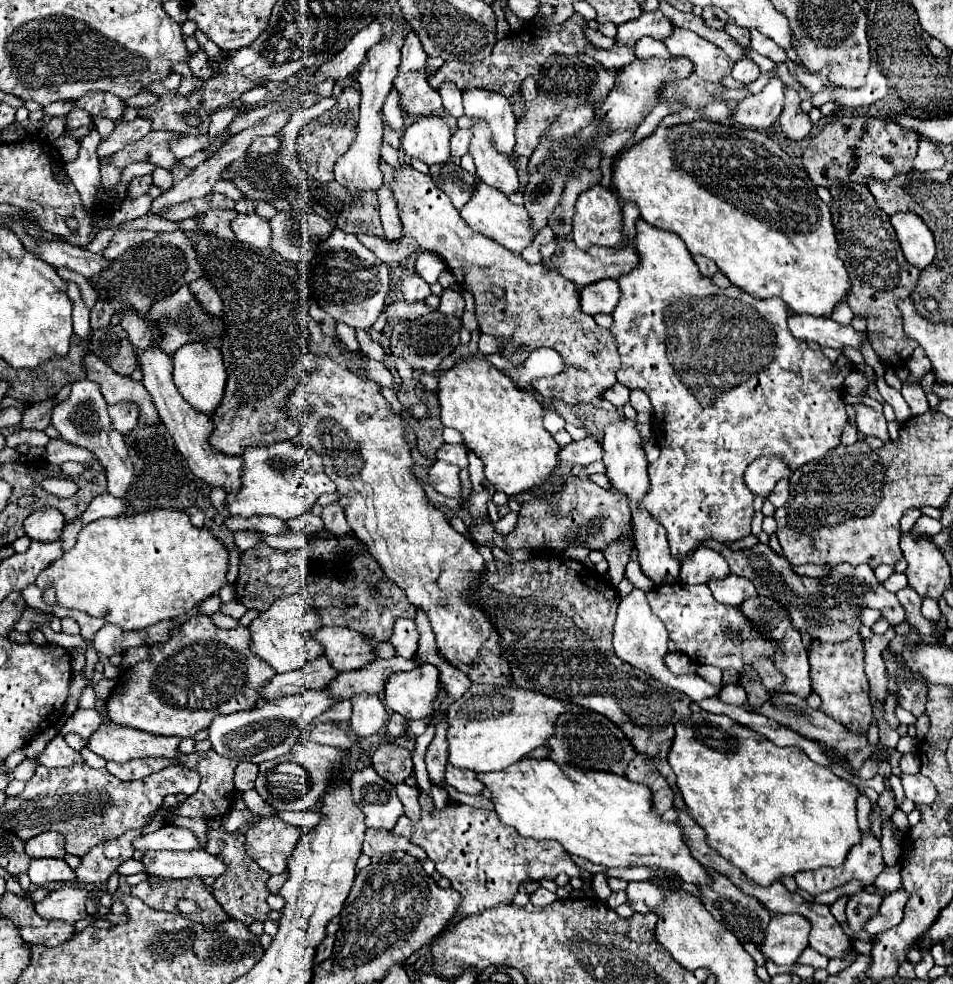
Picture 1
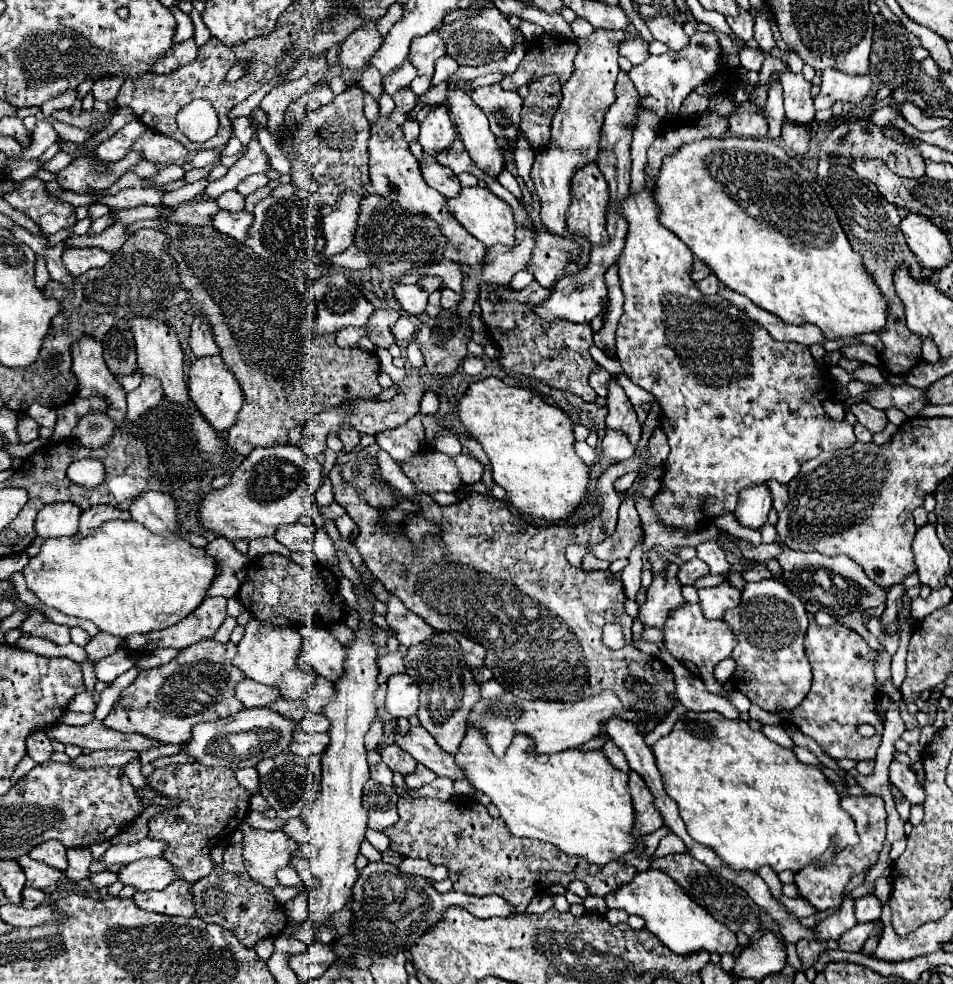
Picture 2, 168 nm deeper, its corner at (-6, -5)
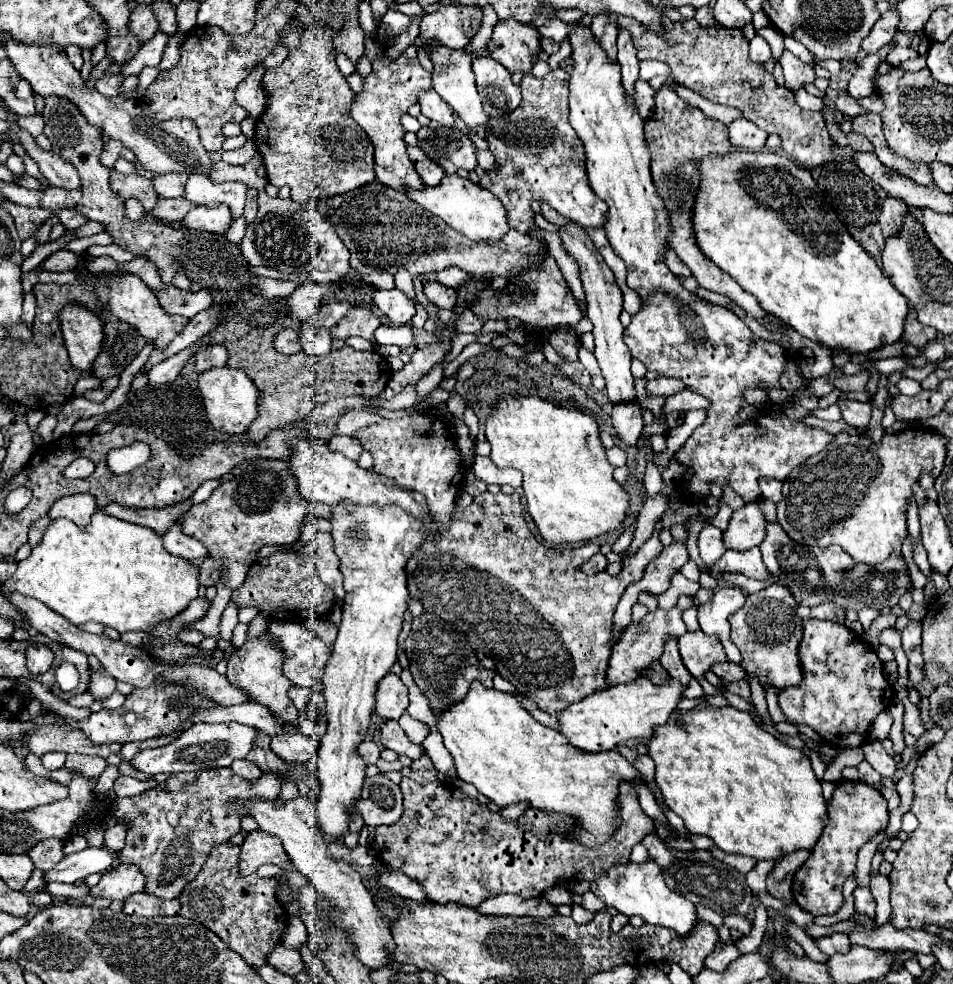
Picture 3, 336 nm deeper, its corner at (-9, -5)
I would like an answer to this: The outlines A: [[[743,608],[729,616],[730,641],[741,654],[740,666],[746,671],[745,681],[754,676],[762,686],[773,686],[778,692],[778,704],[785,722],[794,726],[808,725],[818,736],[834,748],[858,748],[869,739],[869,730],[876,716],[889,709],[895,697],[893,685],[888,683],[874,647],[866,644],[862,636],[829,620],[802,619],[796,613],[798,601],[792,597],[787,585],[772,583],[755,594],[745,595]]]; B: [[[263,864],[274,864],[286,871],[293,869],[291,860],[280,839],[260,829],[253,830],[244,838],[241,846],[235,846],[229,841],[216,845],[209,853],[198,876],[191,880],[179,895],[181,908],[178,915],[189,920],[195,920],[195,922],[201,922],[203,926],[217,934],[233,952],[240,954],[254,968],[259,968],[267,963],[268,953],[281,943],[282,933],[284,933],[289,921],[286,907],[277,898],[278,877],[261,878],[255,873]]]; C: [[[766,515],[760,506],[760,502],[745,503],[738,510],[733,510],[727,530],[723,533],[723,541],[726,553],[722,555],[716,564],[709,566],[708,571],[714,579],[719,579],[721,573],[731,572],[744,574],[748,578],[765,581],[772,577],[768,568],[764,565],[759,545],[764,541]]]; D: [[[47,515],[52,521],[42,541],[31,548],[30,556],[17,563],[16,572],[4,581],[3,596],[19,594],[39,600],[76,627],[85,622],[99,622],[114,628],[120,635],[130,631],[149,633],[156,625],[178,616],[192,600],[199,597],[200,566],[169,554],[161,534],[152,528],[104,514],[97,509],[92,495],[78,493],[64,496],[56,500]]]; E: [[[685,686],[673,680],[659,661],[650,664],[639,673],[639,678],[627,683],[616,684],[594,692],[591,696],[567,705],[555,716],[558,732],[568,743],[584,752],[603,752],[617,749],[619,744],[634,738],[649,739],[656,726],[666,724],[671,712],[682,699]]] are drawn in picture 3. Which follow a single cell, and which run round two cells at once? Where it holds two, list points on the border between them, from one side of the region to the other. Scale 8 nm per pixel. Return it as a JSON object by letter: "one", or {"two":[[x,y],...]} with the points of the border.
{"A":{"two":[[803,620],[802,634],[797,647],[803,677],[797,684],[788,686],[779,693]]},"B":{"two":[[240,846],[236,861],[237,870],[242,875],[254,873]]},"C":{"two":[[758,546],[755,545],[746,550],[727,549]]},"D":{"two":[[98,510],[90,517],[89,522],[85,526],[78,525],[64,517],[52,520]]},"E":{"two":[[639,677],[647,677],[657,684],[668,681],[670,677]]}}

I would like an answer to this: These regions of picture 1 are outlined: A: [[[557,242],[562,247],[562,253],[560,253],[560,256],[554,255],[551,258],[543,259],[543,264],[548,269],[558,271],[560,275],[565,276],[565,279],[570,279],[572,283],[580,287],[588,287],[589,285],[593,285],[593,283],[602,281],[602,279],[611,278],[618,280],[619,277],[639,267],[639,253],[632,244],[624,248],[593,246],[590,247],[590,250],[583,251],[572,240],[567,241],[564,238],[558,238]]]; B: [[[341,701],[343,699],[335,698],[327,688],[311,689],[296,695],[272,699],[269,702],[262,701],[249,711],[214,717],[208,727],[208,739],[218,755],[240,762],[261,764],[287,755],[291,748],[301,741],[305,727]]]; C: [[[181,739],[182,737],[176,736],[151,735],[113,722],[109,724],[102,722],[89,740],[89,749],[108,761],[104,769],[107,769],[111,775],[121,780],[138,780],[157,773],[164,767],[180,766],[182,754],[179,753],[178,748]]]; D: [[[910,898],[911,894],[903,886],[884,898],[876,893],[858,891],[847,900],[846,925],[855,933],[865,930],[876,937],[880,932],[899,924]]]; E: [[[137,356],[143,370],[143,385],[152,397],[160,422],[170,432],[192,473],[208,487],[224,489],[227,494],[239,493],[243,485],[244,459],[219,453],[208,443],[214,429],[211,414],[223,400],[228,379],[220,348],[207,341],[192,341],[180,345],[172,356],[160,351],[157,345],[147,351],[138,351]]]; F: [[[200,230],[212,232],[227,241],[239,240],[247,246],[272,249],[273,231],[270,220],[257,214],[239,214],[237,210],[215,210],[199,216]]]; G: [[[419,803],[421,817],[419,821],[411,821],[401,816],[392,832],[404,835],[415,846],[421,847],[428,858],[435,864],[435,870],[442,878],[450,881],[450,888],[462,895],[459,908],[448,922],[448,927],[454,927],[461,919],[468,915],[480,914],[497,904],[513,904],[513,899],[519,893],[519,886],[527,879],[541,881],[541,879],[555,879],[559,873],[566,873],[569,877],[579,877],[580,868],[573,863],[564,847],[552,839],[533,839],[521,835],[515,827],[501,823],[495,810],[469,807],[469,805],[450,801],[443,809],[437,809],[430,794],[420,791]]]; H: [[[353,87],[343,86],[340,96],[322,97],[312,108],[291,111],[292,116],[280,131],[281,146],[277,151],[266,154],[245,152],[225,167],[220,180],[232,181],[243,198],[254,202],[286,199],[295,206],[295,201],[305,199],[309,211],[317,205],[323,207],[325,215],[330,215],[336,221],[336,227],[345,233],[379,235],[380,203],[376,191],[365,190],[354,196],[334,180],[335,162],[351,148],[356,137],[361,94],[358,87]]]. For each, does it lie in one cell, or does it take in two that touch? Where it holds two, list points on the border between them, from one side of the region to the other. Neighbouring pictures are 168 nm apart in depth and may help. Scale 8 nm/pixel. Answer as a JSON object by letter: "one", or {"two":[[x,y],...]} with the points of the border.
{"A":"one","B":"one","C":{"two":[[108,762],[125,763],[135,758],[161,757],[175,764]]},"D":{"two":[[883,898],[878,912],[862,927],[863,930]]},"E":{"two":[[172,356],[171,375],[174,385],[189,403],[210,416]]},"F":{"two":[[240,214],[230,224],[238,239]]},"G":"one","H":{"two":[[339,96],[331,108],[299,131],[296,143],[302,168],[318,182],[333,180]]}}

